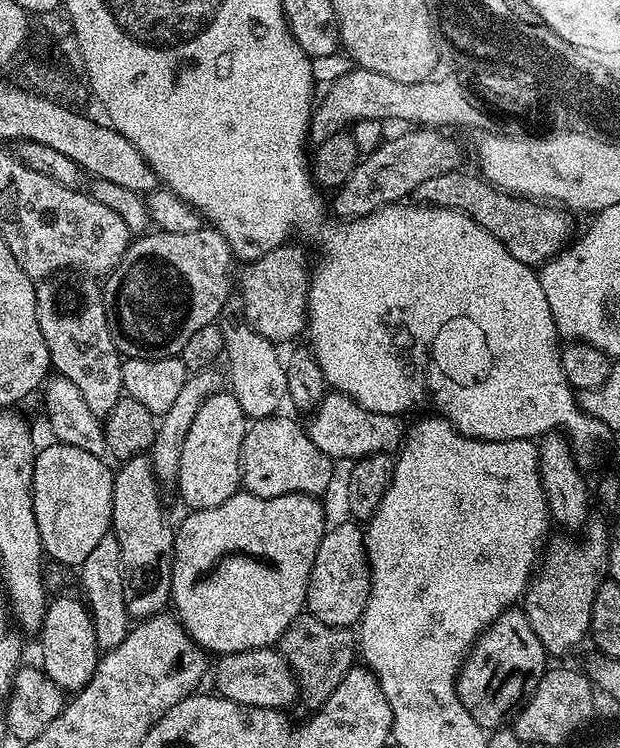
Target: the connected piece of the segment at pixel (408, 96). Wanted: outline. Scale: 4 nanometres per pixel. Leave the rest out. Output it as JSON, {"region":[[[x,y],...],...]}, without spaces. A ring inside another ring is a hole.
{"region":[[[359,66],[353,69],[340,75],[313,109],[311,126],[308,128],[309,141],[313,145],[326,142],[327,138],[345,131],[358,121],[398,120],[408,123],[405,124],[408,126],[425,127],[427,122],[474,122],[478,118],[478,114],[466,104],[454,82],[413,86],[387,78],[377,71]]]}

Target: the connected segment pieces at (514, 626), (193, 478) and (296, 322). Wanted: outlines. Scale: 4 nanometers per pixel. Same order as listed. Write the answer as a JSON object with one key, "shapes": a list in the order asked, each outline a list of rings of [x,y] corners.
{"shapes":[[[[513,606],[504,612],[493,624],[483,632],[476,643],[472,645],[470,655],[460,665],[456,677],[456,693],[466,706],[470,718],[478,722],[478,726],[485,730],[495,730],[505,727],[513,719],[514,713],[521,707],[522,701],[531,693],[533,688],[544,677],[546,671],[546,653],[538,634],[534,634],[534,626],[530,626],[528,613]]],[[[219,390],[202,403],[182,447],[178,486],[185,509],[217,508],[241,491],[240,451],[246,417],[231,391]]],[[[292,242],[267,252],[258,260],[249,260],[240,272],[240,300],[244,303],[244,316],[253,333],[264,336],[277,346],[305,331],[308,322],[308,282],[310,260]]]]}

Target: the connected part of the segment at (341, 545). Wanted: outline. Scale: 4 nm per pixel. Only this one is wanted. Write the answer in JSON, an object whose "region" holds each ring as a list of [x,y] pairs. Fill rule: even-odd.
{"region":[[[356,522],[334,525],[325,531],[318,554],[314,554],[306,608],[318,622],[326,622],[326,626],[351,629],[359,625],[364,615],[368,595],[372,593],[372,567],[368,565],[364,534],[365,529]]]}

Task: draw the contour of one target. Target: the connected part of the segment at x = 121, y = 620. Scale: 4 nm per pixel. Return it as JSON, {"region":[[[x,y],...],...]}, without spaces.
{"region":[[[114,535],[103,536],[98,546],[78,565],[80,584],[84,587],[83,599],[92,616],[97,649],[107,650],[122,646],[130,631],[130,617],[126,610],[126,598],[122,590],[124,567],[122,566],[122,546]]]}

